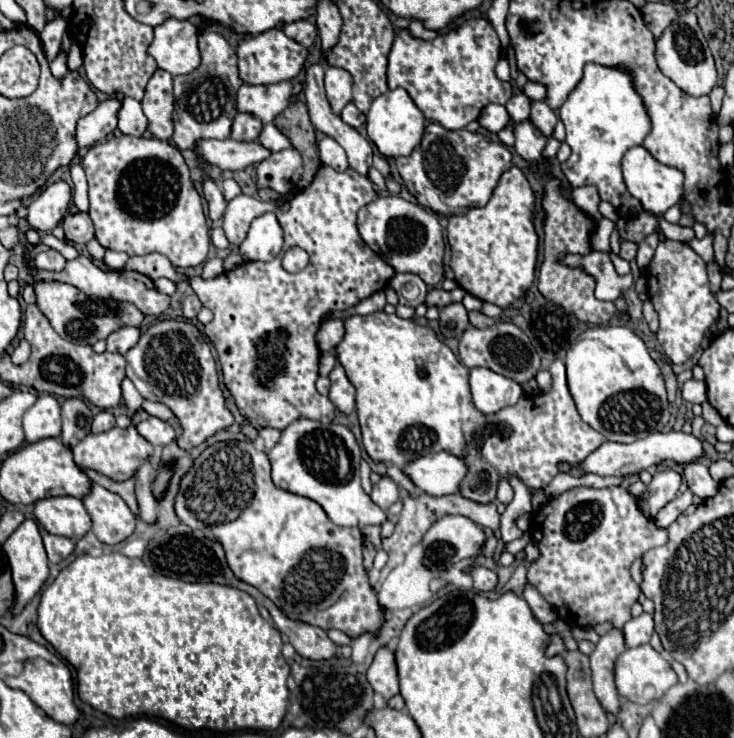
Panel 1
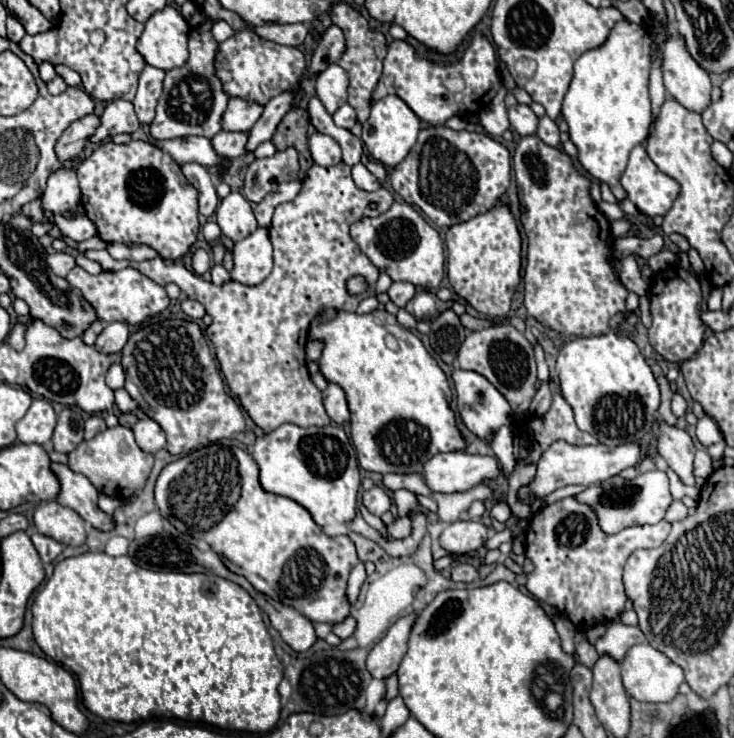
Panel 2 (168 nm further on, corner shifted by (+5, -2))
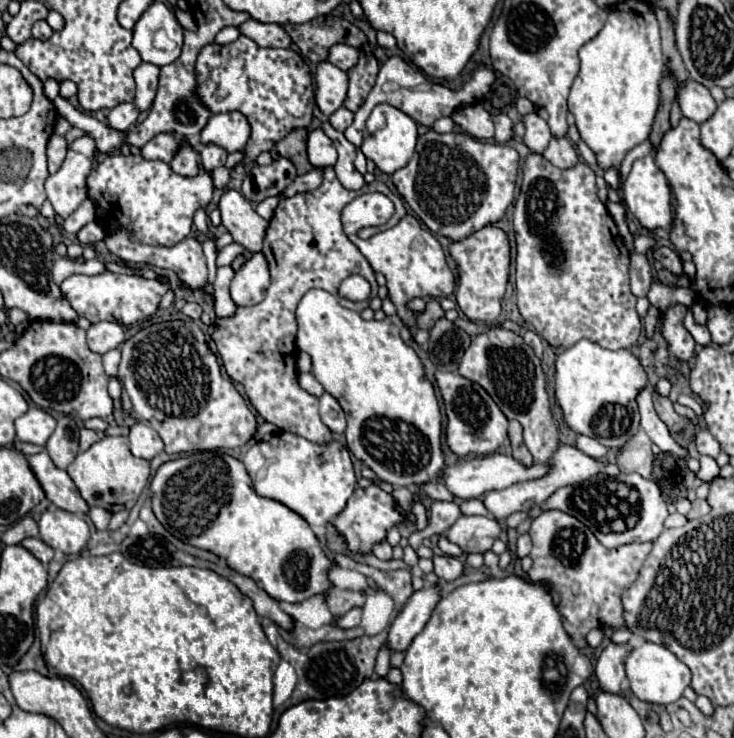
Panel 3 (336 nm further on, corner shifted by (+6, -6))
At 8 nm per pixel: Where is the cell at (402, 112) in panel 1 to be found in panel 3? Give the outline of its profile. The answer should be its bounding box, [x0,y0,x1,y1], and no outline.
[360,103,418,173]

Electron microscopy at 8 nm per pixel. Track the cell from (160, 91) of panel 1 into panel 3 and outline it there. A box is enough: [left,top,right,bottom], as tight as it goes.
[134,63,160,113]

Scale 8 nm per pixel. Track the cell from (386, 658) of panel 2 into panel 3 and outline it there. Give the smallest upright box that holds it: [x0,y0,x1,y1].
[386,587,440,651]

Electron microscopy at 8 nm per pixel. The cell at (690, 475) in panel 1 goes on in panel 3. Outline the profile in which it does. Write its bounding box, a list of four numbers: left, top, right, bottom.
[638,387,690,459]

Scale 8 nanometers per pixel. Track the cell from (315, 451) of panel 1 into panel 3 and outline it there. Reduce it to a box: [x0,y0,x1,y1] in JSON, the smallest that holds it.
[242,433,358,527]

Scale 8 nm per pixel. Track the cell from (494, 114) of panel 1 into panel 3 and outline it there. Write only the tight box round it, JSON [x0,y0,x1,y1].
[492,113,512,143]

